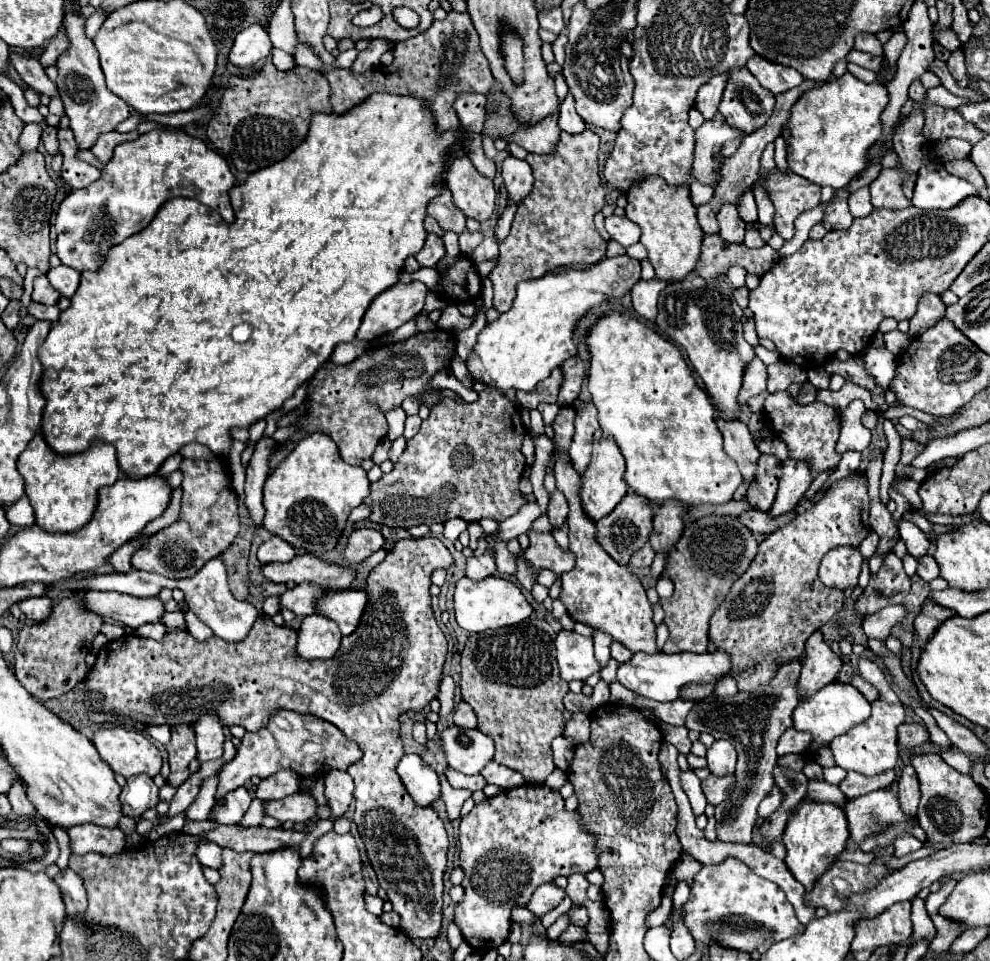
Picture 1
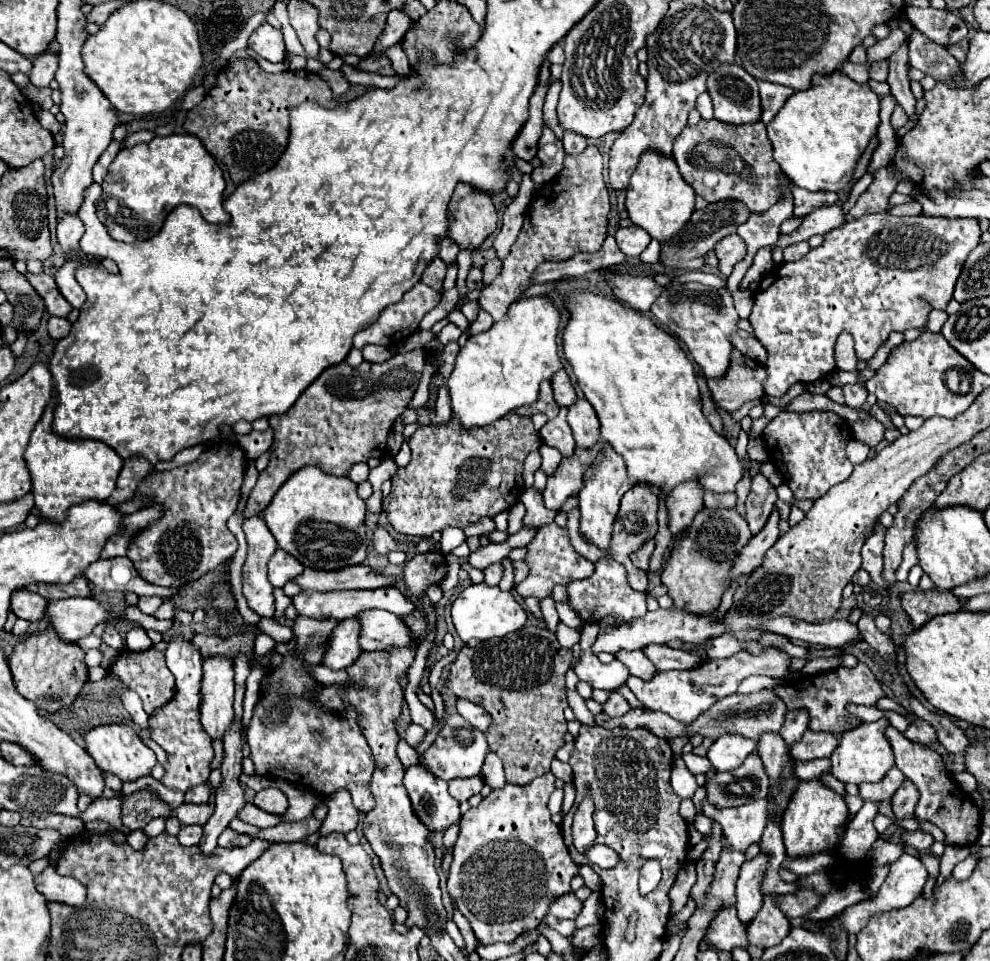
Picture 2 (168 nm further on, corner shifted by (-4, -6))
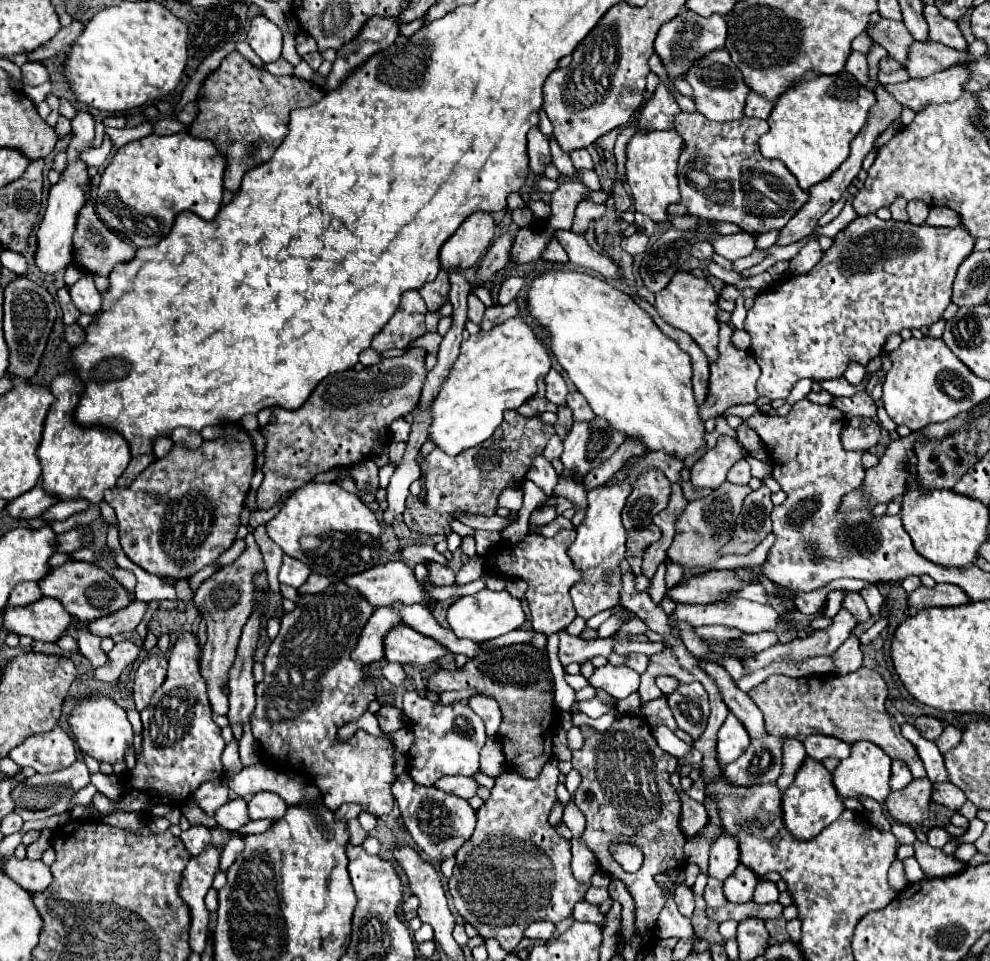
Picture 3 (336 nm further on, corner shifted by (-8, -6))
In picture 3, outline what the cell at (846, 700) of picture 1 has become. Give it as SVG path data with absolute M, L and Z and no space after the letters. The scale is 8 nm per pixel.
M903 724L901 726L901 732L907 740L911 740L925 764L925 770L927 770L927 778L933 782L933 784L943 784L943 782L949 782L947 778L947 770L945 770L945 762L943 762L943 754L939 752L939 748L935 746L935 742L929 742L925 740L913 724Z

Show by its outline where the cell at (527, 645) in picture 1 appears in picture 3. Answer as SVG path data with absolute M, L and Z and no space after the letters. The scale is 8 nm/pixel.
M527 642L489 650L487 654L479 654L479 658L469 658L463 668L439 670L429 676L427 690L443 692L473 688L479 694L495 698L503 714L497 736L503 744L507 766L523 778L537 778L545 762L553 758L553 732L559 718L559 712L555 710L555 690L549 676L551 670L545 664L545 654Z

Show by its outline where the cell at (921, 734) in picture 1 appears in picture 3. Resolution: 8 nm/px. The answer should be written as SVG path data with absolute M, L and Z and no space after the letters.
M919 716L917 720L915 720L915 728L919 730L919 734L923 736L923 738L927 738L927 740L937 740L939 736L941 736L941 732L943 732L943 722L941 720L937 720L937 718L933 718L933 716Z

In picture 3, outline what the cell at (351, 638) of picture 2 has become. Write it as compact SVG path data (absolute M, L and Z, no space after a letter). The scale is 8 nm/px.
M377 608L373 616L367 620L367 626L363 626L359 634L359 642L355 644L355 650L351 650L351 658L359 664L371 664L383 660L383 638L387 630L395 624L399 624L401 618L393 608Z

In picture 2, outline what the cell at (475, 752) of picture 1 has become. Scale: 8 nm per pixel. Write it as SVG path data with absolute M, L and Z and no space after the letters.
M451 714L445 718L437 740L425 750L423 766L427 772L431 772L433 776L437 776L445 782L449 782L453 778L471 778L471 776L479 776L487 750L489 750L489 746L487 746L485 734L479 732L477 728L473 728L461 714Z

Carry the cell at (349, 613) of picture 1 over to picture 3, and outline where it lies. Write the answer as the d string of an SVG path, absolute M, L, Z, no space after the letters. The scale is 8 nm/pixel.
M407 624L393 626L385 638L387 662L419 666L419 664L429 664L445 654L447 650L439 642L411 630Z

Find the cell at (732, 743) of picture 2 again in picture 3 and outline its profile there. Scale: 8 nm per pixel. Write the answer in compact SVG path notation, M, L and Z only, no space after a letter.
M729 714L727 720L723 722L723 726L719 728L719 736L717 736L719 764L727 766L729 762L735 762L735 758L739 758L747 750L749 742L751 742L751 738L749 738L745 726L733 714Z

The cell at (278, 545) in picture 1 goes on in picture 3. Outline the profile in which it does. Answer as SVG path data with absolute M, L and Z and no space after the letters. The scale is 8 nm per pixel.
M283 556L283 564L279 570L279 582L281 584L299 588L309 578L309 574L311 574L311 570L303 562L299 562L291 556Z

